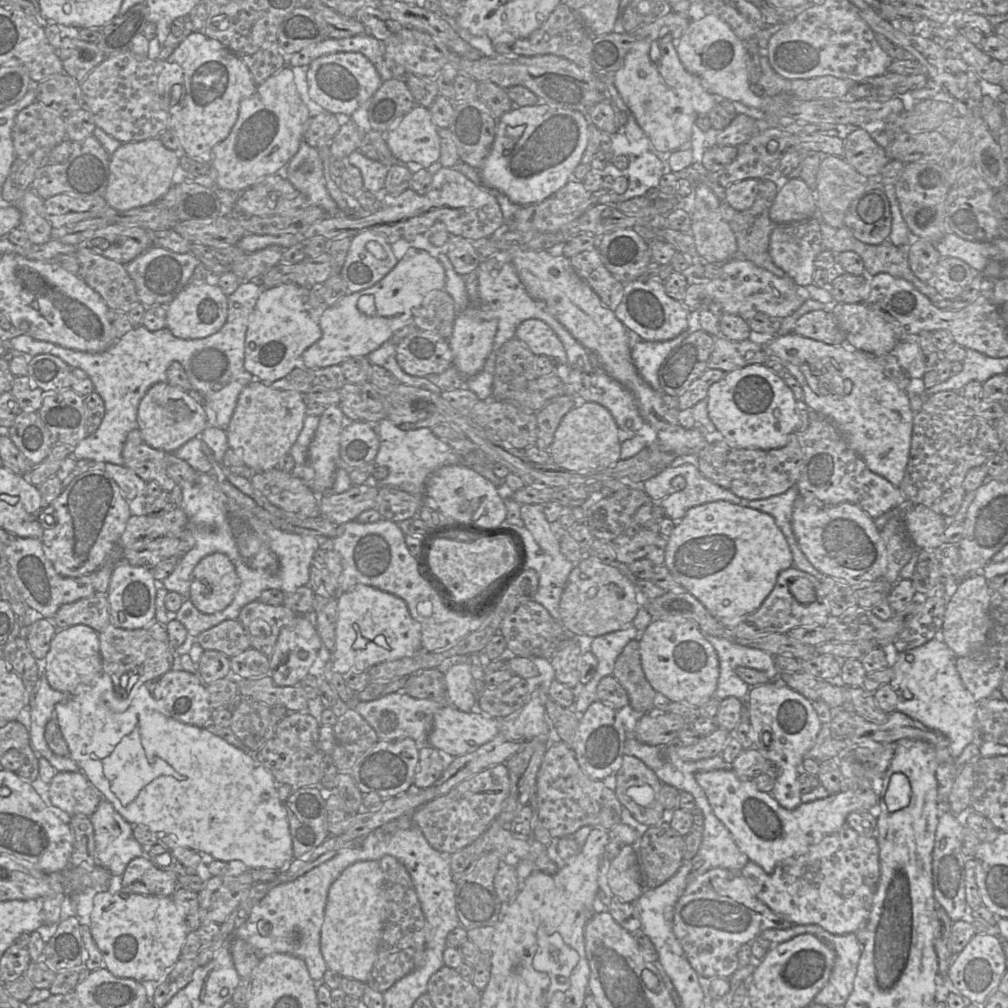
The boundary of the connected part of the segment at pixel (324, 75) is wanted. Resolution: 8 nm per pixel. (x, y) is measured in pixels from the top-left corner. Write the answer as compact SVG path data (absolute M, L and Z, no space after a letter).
M339 52L319 57L307 70L308 94L312 101L332 114L351 117L360 106L371 100L382 84L374 65L361 53Z

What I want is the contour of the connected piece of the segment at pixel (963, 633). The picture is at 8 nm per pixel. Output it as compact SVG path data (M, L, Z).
M982 574L968 576L958 583L948 601L941 629L944 642L957 657L968 657L986 644L992 628L990 581Z

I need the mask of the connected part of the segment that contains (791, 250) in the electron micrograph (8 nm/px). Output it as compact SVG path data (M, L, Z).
M811 218L802 222L777 225L770 235L769 254L774 264L783 270L800 288L813 283L814 261L824 250L819 222Z

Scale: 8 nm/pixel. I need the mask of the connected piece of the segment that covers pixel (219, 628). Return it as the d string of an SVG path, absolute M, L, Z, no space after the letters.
M238 620L224 621L202 632L197 643L204 651L218 651L228 658L250 648L248 637Z

